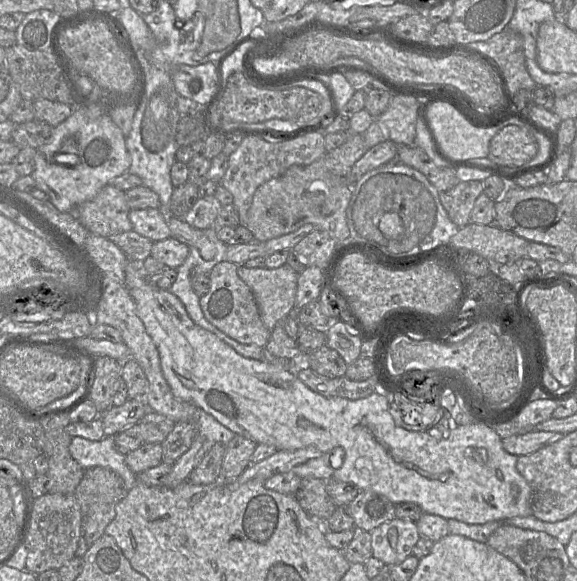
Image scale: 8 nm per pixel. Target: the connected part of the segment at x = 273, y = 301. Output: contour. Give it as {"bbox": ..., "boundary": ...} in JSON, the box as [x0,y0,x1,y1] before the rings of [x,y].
{"bbox":[237,264,299,331],"boundary":[[[288,264],[274,269],[238,265],[237,273],[251,289],[267,329],[272,331],[278,321],[293,314],[299,274]]]}

